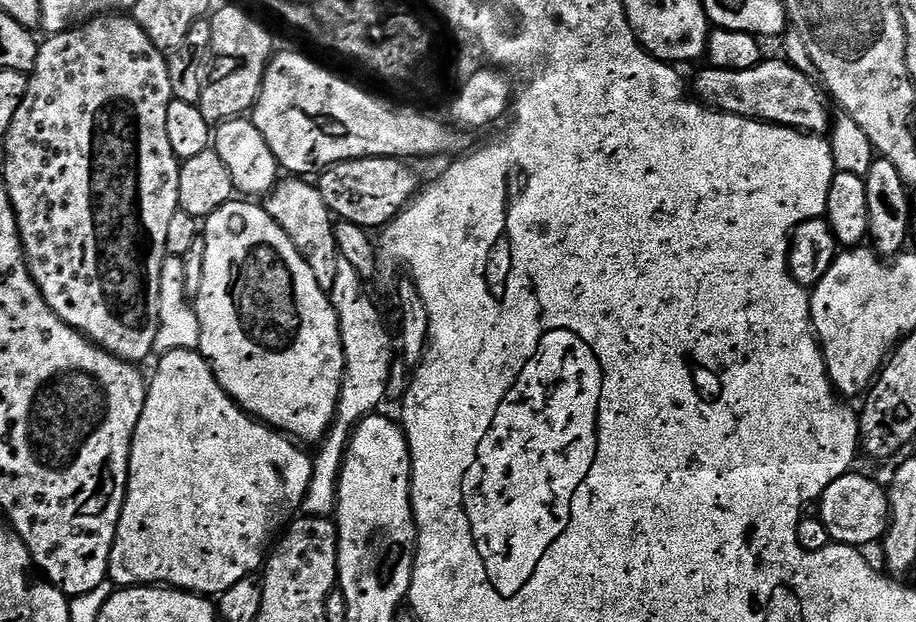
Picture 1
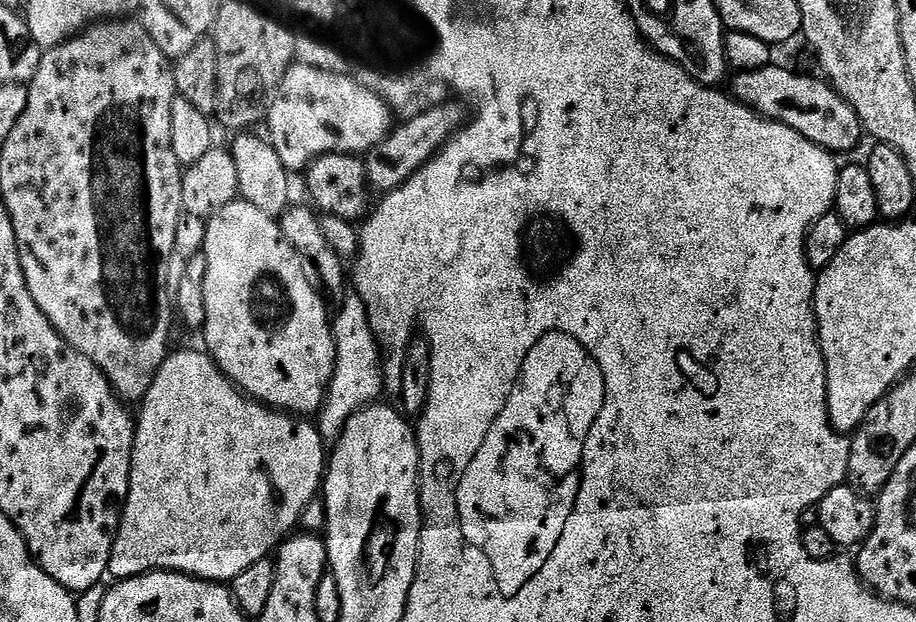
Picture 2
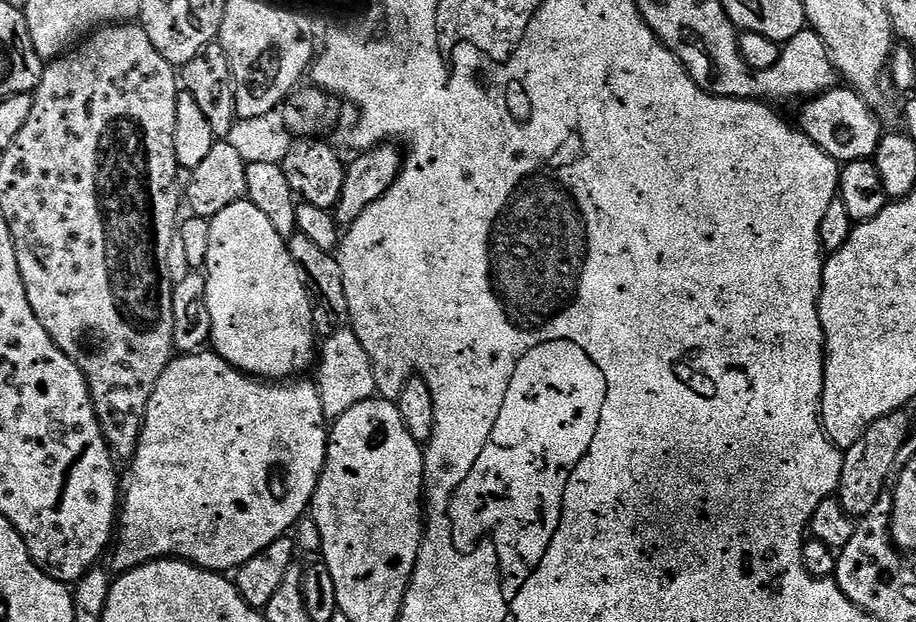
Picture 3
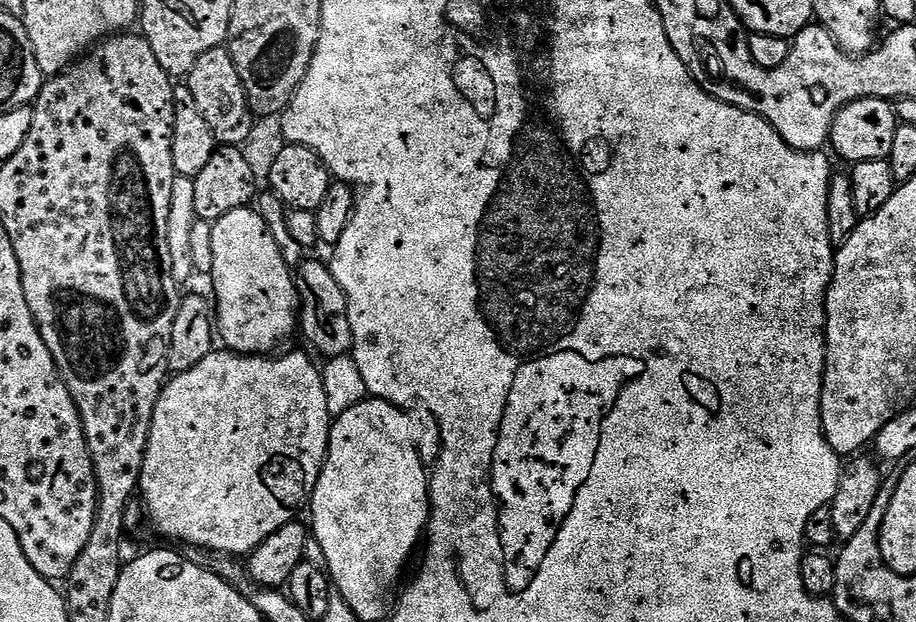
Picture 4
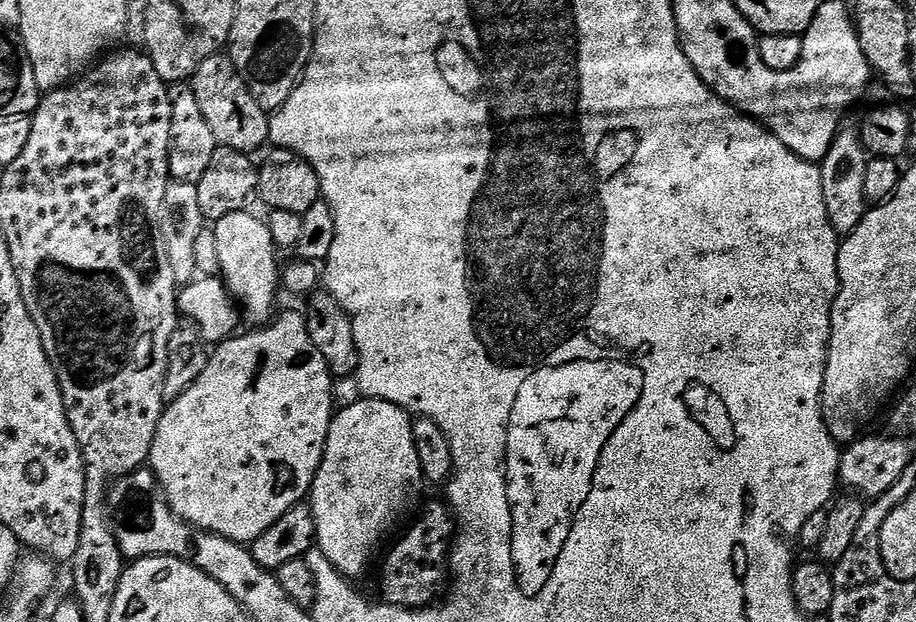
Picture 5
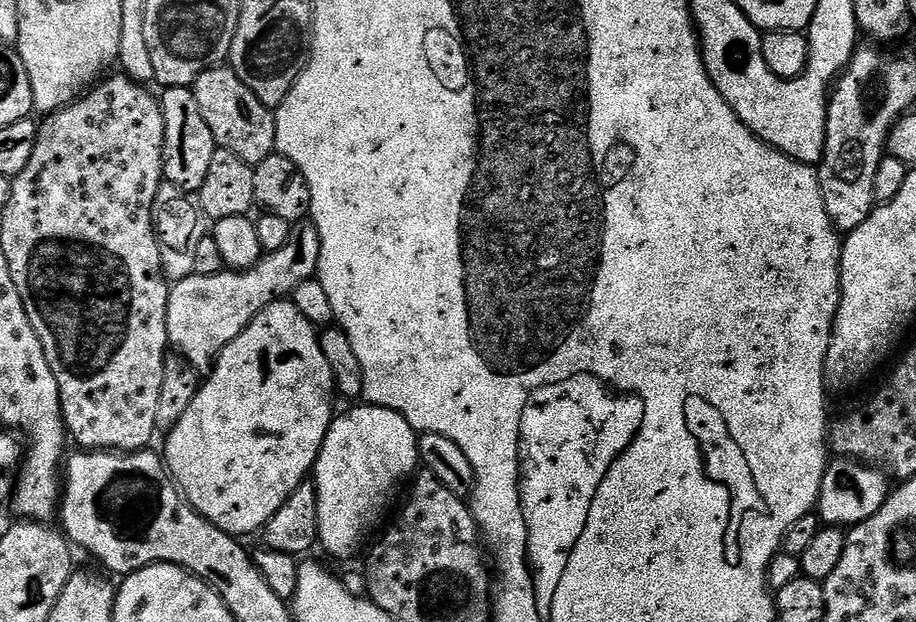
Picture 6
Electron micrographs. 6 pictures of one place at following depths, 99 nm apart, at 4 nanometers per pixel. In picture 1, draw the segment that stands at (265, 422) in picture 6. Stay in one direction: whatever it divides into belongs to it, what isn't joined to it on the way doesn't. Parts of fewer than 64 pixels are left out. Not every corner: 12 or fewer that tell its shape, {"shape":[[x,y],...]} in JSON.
{"shape":[[199,351],[134,430],[116,586],[261,571],[313,457]]}

